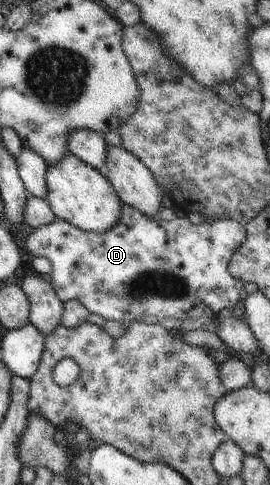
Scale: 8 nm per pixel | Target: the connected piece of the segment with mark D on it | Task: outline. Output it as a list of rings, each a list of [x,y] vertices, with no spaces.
[[[122,203],[121,218],[102,233],[81,230],[56,217],[49,226],[31,230],[23,238],[22,246],[33,257],[47,257],[51,261],[51,284],[63,302],[80,300],[91,313],[116,322],[129,322],[132,319],[156,322],[166,317],[186,321],[210,318],[217,316],[222,309],[241,306],[244,282],[228,273],[228,264],[246,236],[245,224],[236,220],[224,219],[210,225],[208,222],[195,225],[189,222],[185,213],[182,217],[160,222]]]

